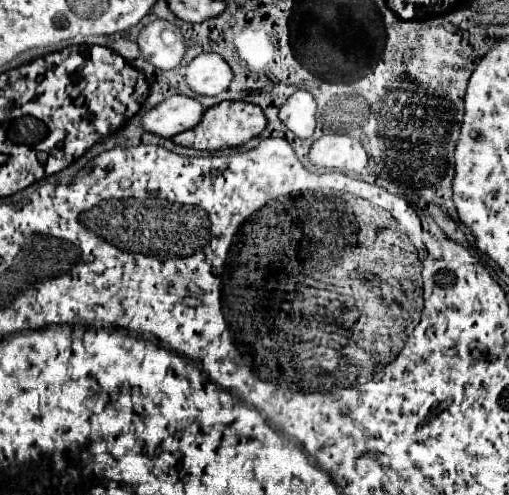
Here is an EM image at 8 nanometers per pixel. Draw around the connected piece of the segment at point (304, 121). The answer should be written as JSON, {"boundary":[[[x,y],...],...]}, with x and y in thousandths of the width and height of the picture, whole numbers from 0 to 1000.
{"boundary":[[[595,182],[572,190],[548,218],[548,242],[583,279],[611,279],[619,263],[619,198]]]}

